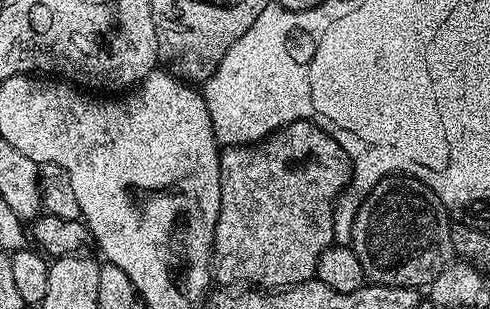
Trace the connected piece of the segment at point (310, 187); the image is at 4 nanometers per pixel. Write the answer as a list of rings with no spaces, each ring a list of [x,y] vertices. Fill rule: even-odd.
[[[298,119],[296,123],[290,123],[284,127],[279,128],[278,131],[271,132],[266,139],[260,139],[258,143],[254,145],[244,145],[241,147],[228,147],[219,156],[219,172],[221,173],[221,209],[219,210],[219,216],[217,217],[217,225],[215,226],[215,245],[213,248],[213,275],[216,280],[219,279],[220,284],[223,285],[254,285],[259,289],[282,289],[285,287],[292,287],[297,285],[301,281],[306,279],[315,278],[315,270],[317,269],[317,261],[321,257],[321,253],[325,253],[325,249],[335,243],[335,220],[337,218],[337,212],[335,212],[335,198],[343,191],[343,186],[347,182],[352,182],[353,179],[353,161],[349,157],[349,153],[345,150],[339,142],[335,140],[334,134],[330,130],[324,129],[318,122],[310,119]]]

